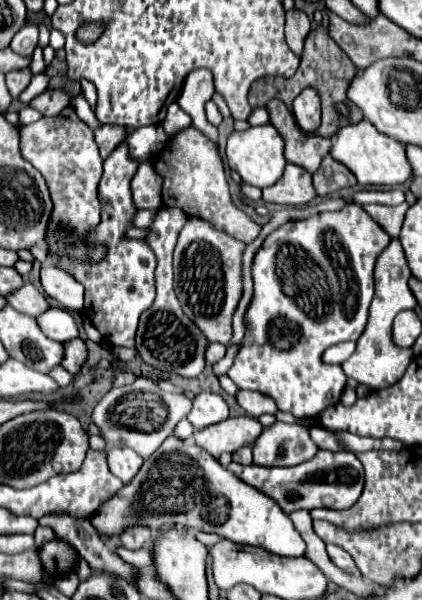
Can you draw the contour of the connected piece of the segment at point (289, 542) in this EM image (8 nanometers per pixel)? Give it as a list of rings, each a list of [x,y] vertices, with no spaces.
[[[174,435],[152,453],[136,477],[106,499],[90,517],[90,523],[102,537],[120,537],[126,529],[142,525],[160,529],[164,525],[186,525],[198,531],[222,535],[238,545],[260,547],[280,557],[304,557],[306,545],[290,517],[258,489],[244,485],[234,473],[222,467],[198,445],[188,445]]]

